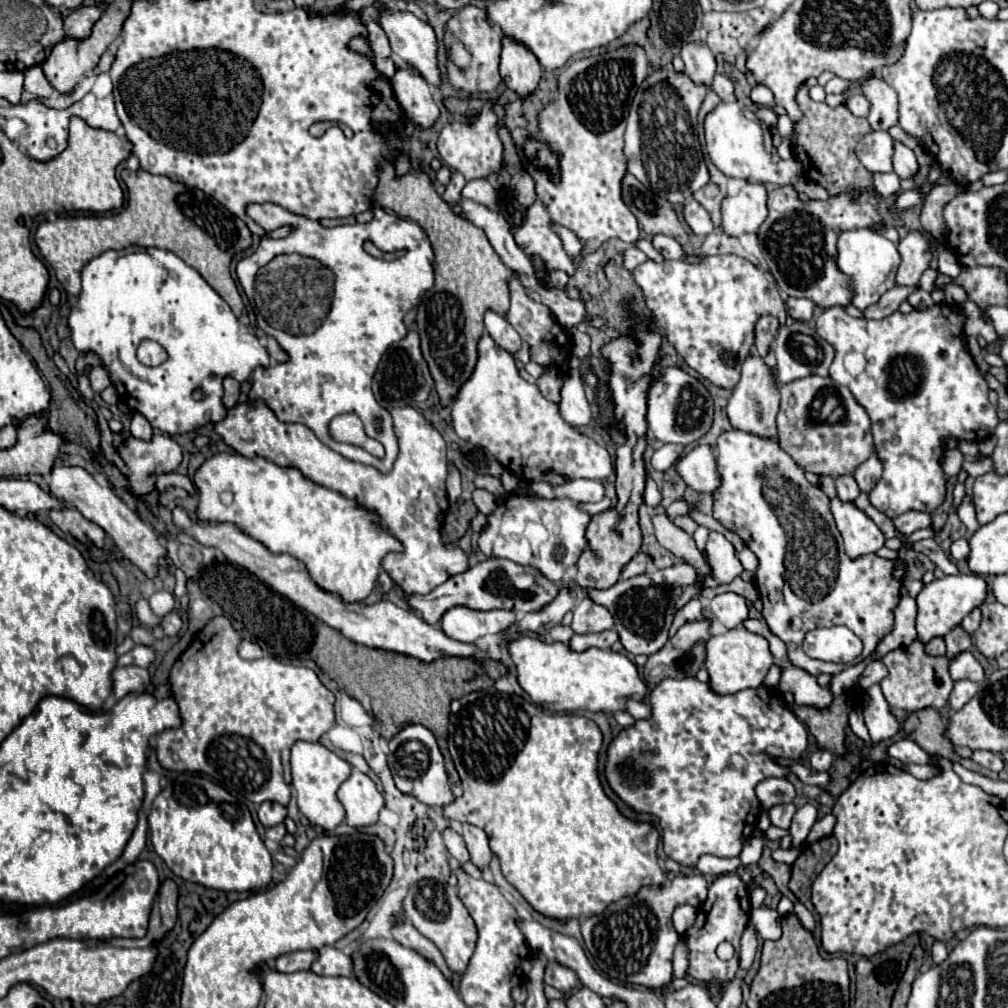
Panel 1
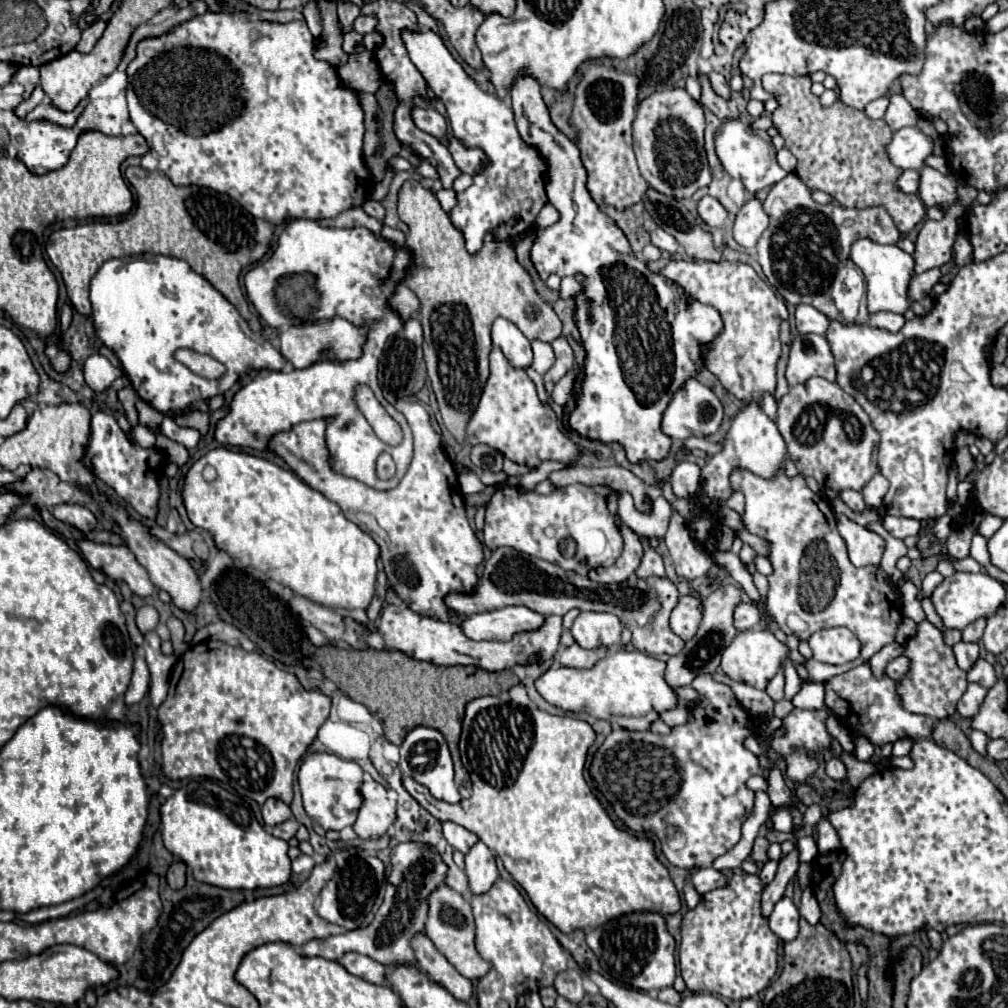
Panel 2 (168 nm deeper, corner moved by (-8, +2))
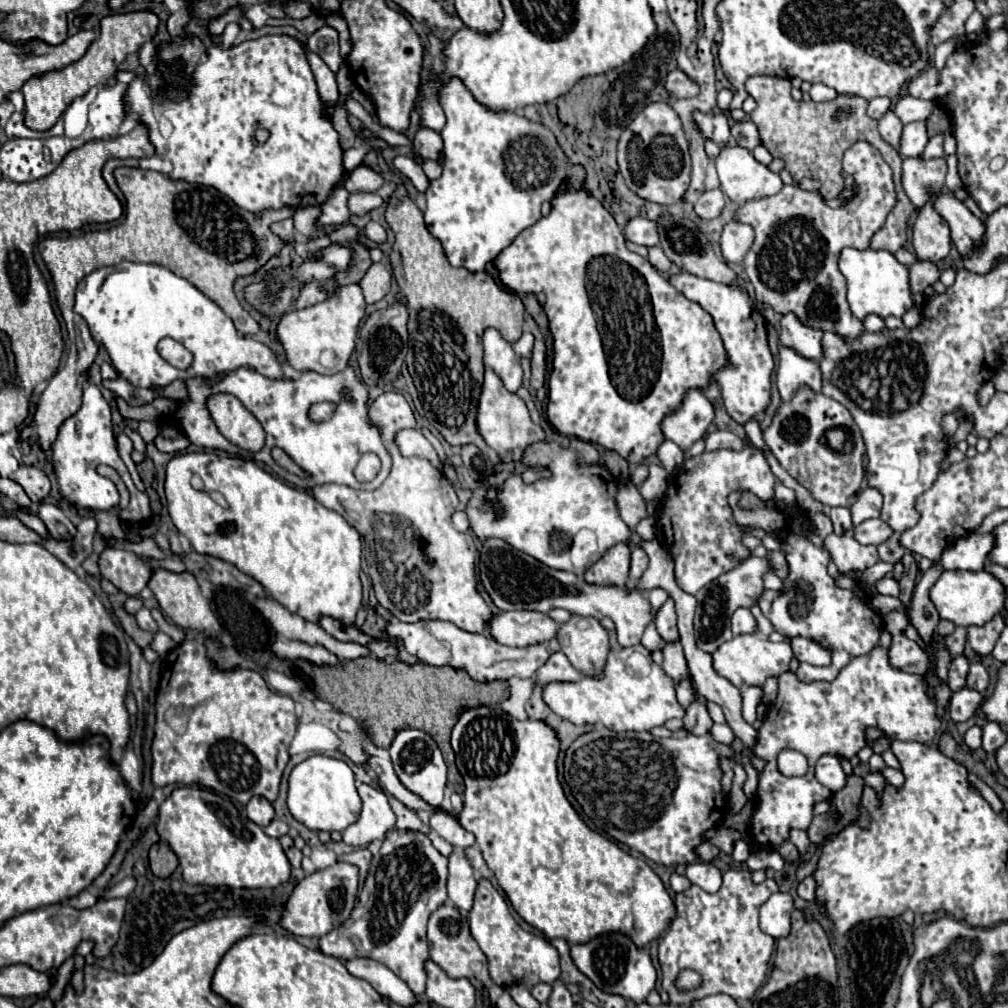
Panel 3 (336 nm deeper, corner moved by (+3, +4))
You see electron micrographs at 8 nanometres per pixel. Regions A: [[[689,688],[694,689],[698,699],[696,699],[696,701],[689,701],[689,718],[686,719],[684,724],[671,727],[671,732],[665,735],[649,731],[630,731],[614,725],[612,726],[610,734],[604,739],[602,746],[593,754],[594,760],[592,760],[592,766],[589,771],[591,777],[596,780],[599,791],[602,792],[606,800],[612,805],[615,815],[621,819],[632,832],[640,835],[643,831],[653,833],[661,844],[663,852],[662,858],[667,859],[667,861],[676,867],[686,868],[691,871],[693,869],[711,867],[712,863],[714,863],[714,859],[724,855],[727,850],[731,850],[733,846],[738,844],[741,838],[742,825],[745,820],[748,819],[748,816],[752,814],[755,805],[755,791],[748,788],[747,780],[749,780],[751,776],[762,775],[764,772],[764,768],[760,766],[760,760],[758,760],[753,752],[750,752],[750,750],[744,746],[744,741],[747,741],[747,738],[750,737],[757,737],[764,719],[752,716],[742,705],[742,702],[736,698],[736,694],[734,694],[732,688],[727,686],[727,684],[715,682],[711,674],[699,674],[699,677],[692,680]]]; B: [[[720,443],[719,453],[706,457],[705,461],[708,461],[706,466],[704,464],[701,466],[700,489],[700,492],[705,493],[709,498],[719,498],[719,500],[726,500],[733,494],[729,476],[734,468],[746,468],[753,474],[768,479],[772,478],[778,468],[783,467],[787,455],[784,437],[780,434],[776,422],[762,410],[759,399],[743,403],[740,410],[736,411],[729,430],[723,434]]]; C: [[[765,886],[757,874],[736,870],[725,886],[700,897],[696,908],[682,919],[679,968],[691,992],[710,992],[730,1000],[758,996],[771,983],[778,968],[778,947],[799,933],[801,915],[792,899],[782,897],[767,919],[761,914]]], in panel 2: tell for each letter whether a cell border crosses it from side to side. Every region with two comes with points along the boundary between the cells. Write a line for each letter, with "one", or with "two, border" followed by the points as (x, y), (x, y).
A: one
B: one
C: two, border (767, 918), (769, 929), (780, 942)

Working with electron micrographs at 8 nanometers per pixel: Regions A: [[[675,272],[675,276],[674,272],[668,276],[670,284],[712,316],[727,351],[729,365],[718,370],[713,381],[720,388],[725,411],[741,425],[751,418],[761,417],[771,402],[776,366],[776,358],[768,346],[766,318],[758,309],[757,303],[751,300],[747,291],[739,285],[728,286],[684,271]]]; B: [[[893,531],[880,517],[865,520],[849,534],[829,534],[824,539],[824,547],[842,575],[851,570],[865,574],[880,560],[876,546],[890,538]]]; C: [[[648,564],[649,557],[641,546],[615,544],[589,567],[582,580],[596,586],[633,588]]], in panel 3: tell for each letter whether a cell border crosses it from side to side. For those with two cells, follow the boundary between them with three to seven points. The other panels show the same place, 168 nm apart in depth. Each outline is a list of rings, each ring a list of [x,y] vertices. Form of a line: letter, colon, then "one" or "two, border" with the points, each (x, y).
A: one
B: two, border (850, 532), (859, 543), (875, 546)
C: two, border (630, 547), (629, 573), (626, 586)

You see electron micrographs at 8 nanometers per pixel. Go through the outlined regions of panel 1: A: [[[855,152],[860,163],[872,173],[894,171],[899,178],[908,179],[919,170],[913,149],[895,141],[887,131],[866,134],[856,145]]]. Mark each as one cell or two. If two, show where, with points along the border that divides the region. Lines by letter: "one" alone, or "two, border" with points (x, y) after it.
A: two, border (895, 141), (892, 153), (893, 170)

